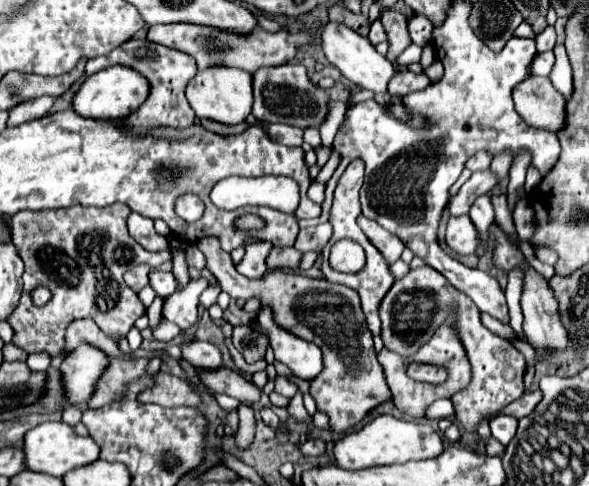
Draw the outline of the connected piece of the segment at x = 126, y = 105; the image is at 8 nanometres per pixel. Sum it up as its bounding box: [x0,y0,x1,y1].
[73,65,149,119]

